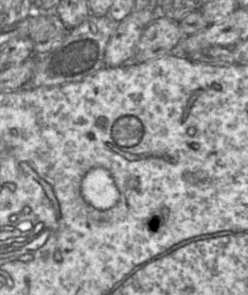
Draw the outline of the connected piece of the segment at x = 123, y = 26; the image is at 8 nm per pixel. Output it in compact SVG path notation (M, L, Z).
M129 17L118 22L106 46L105 65L119 67L130 63L143 29Z

